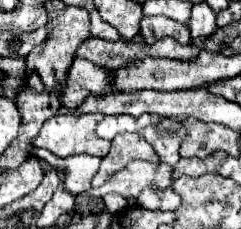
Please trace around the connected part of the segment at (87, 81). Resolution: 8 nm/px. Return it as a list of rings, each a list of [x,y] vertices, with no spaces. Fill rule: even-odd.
[[[76,56],[68,68],[60,98],[64,106],[74,108],[88,96],[100,96],[110,92],[114,92],[114,88],[110,88],[110,72]]]

